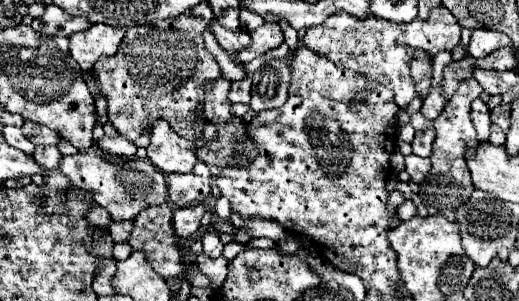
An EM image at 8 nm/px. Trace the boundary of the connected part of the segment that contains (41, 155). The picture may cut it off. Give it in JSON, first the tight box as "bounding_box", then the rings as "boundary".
{"bounding_box":[32,146,62,170],"boundary":[[[36,146],[36,152],[34,152],[32,158],[36,160],[36,164],[38,164],[42,170],[52,170],[52,168],[58,166],[62,154],[58,152],[56,146],[44,146],[44,148]]]}

